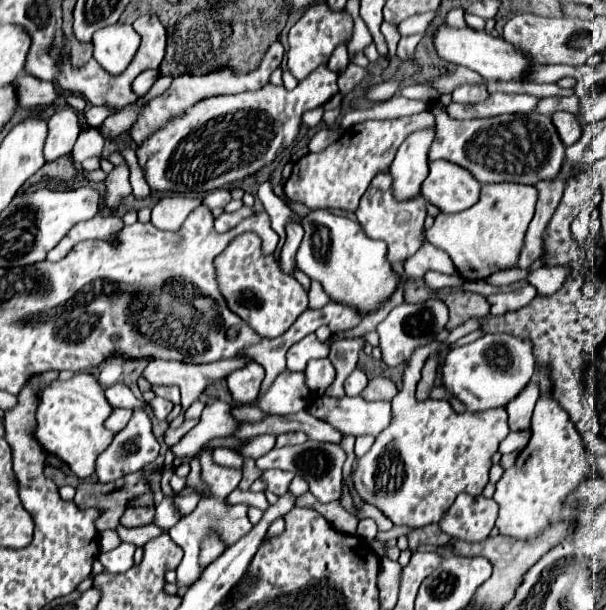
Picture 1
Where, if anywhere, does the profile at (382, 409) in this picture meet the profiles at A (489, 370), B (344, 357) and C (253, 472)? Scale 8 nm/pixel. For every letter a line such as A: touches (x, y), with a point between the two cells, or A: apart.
A: apart
B: touches (333, 396)
C: apart

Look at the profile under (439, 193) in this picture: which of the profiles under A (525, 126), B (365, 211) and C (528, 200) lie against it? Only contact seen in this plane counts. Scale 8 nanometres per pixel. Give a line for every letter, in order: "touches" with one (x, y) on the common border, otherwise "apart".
A: touches (460, 166)
B: touches (424, 197)
C: touches (465, 208)

